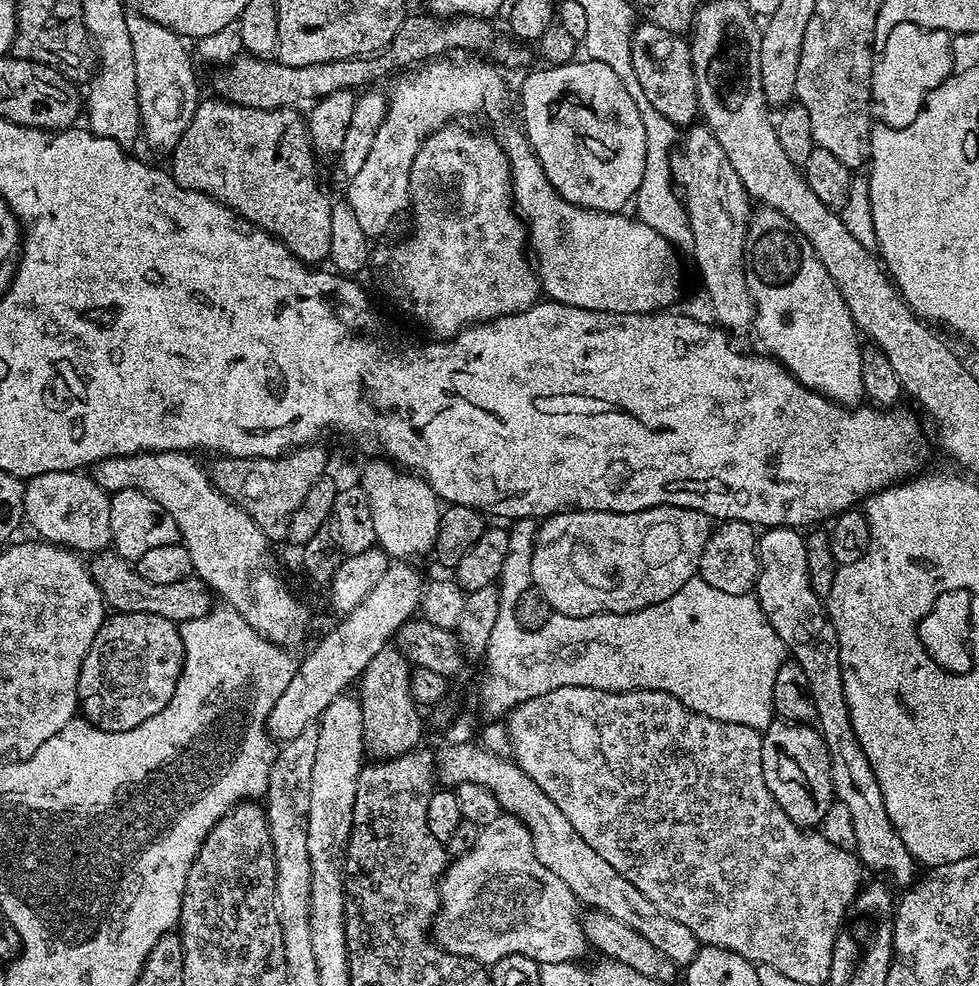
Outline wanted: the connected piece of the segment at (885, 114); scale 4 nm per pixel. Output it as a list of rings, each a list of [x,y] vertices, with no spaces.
[[[929,28],[894,30],[890,40],[878,49],[878,64],[884,67],[884,84],[888,89],[884,92],[884,105],[877,107],[874,112],[875,119],[882,121],[882,126],[886,130],[896,130],[906,126],[918,110],[918,104],[922,103],[922,94],[928,90],[932,84],[940,84],[950,70],[950,46],[952,40],[948,40],[948,34],[934,34],[934,30]]]

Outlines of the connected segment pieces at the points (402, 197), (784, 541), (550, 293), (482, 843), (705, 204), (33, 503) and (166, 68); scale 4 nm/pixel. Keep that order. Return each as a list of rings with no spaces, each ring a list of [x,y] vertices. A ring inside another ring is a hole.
[[[433,59],[415,70],[405,71],[401,75],[405,76],[390,91],[388,113],[382,126],[378,126],[370,155],[362,170],[347,181],[346,203],[354,210],[366,233],[382,231],[399,218],[403,208],[405,211],[409,207],[408,172],[426,137],[460,118],[456,116],[472,116],[475,112],[496,116],[504,108],[504,80],[491,63],[450,59]]]
[[[770,528],[759,533],[758,547],[760,572],[754,595],[774,633],[783,642],[787,655],[806,674],[816,711],[814,724],[830,754],[832,791],[839,804],[850,809],[850,818],[854,821],[855,855],[865,869],[888,874],[901,888],[911,887],[918,876],[918,862],[906,850],[898,830],[890,822],[878,778],[854,734],[850,706],[842,686],[838,634],[828,617],[825,601],[814,594],[810,586],[804,536],[795,528]]]
[[[521,131],[509,134],[506,151],[512,173],[512,198],[526,225],[536,275],[547,299],[555,300],[557,304],[578,306],[582,310],[614,314],[659,312],[675,305],[672,303],[680,296],[680,260],[676,257],[677,249],[665,236],[643,224],[635,215],[624,216],[628,214],[623,211],[596,212],[592,208],[579,208],[552,191],[552,183],[546,178],[539,158],[532,153],[528,137]]]
[[[501,814],[498,818],[494,818],[494,822],[483,825],[479,829],[479,836],[474,846],[468,852],[459,853],[449,863],[445,873],[440,877],[440,910],[438,913],[438,924],[440,920],[440,937],[438,943],[441,948],[446,949],[450,954],[455,956],[468,956],[471,960],[477,960],[480,964],[491,966],[496,964],[502,958],[506,958],[510,954],[522,954],[526,958],[536,961],[537,964],[543,966],[553,964],[554,962],[573,962],[579,961],[579,956],[584,951],[589,951],[590,945],[587,937],[584,936],[584,926],[582,923],[582,912],[578,907],[578,901],[575,894],[570,890],[570,886],[566,886],[566,882],[562,882],[562,878],[558,878],[558,874],[550,874],[550,870],[546,870],[546,866],[542,866],[542,862],[538,860],[534,854],[534,846],[530,838],[530,830],[521,822],[519,816],[509,816]]]
[[[692,126],[683,133],[672,153],[672,178],[688,212],[692,231],[690,255],[700,267],[704,288],[712,299],[715,323],[729,333],[744,332],[756,322],[756,307],[750,298],[744,273],[744,243],[748,233],[750,197],[742,186],[726,150],[718,146],[718,138],[706,126]]]
[[[83,471],[51,472],[31,477],[24,485],[24,519],[41,541],[81,554],[96,554],[112,543],[110,496]]]
[[[139,11],[127,13],[126,30],[130,30],[130,42],[134,45],[134,74],[138,74],[143,139],[148,139],[158,151],[171,153],[186,134],[186,126],[190,126],[202,99],[200,88],[196,85],[196,68],[192,65],[193,53],[189,45],[188,48],[184,45],[187,44],[185,37]]]

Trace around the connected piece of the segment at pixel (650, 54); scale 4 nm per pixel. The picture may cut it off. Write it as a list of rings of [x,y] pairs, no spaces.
[[[647,22],[637,23],[632,30],[632,61],[635,83],[640,83],[637,84],[639,91],[646,94],[650,106],[654,106],[658,114],[677,126],[691,125],[695,121],[692,119],[697,119],[700,102],[692,69],[692,50],[683,35]]]

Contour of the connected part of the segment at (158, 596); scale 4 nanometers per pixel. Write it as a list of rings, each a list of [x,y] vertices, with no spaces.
[[[104,550],[93,555],[90,560],[92,575],[103,593],[107,607],[116,612],[137,612],[138,614],[158,614],[167,620],[183,622],[202,618],[213,607],[214,596],[207,584],[199,578],[189,578],[178,582],[155,584],[146,582],[131,560],[123,560],[115,551]]]

